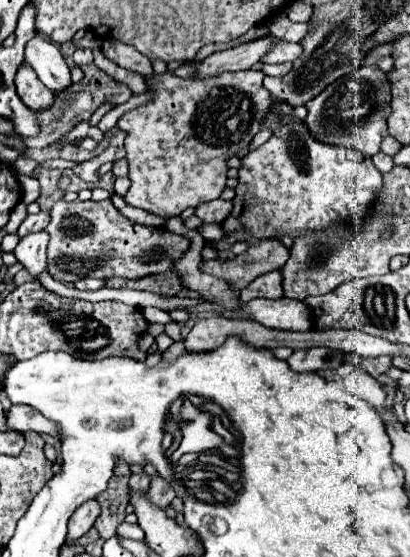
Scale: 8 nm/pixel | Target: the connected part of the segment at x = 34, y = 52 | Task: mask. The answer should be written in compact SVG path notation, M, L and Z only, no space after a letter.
M35 33L35 37L25 45L25 61L51 91L57 93L71 85L69 67L63 55L59 53L57 45L47 41L41 33Z

